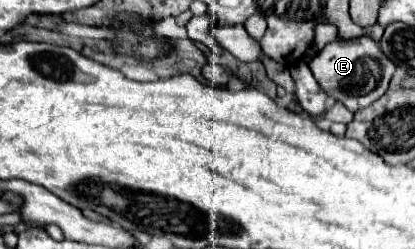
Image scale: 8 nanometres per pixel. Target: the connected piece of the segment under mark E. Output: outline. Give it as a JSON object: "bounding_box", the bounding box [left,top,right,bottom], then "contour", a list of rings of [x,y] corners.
{"bounding_box":[309,37,395,111],"contour":[[[357,37],[349,41],[333,41],[323,47],[311,61],[309,69],[317,83],[335,99],[341,101],[349,111],[357,111],[361,107],[367,107],[369,103],[377,101],[389,87],[389,81],[395,73],[395,63],[387,59],[387,55],[381,51],[379,43],[371,37]]]}

